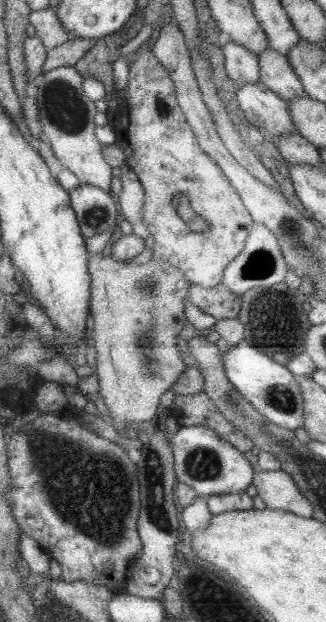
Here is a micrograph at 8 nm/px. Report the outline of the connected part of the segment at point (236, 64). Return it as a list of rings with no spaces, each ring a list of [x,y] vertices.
[[[226,38],[221,46],[221,54],[225,59],[224,69],[227,77],[237,85],[255,84],[259,82],[259,67],[256,56]]]

